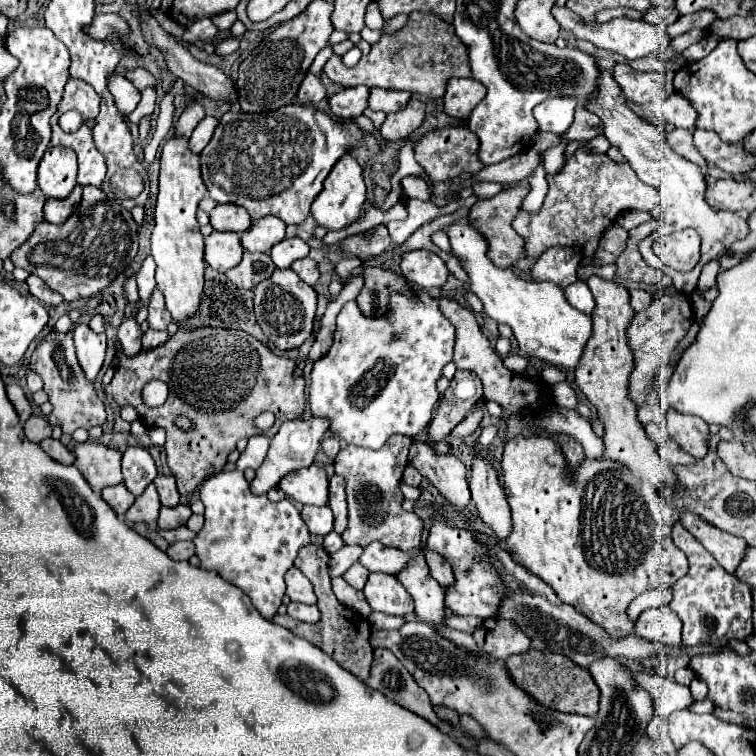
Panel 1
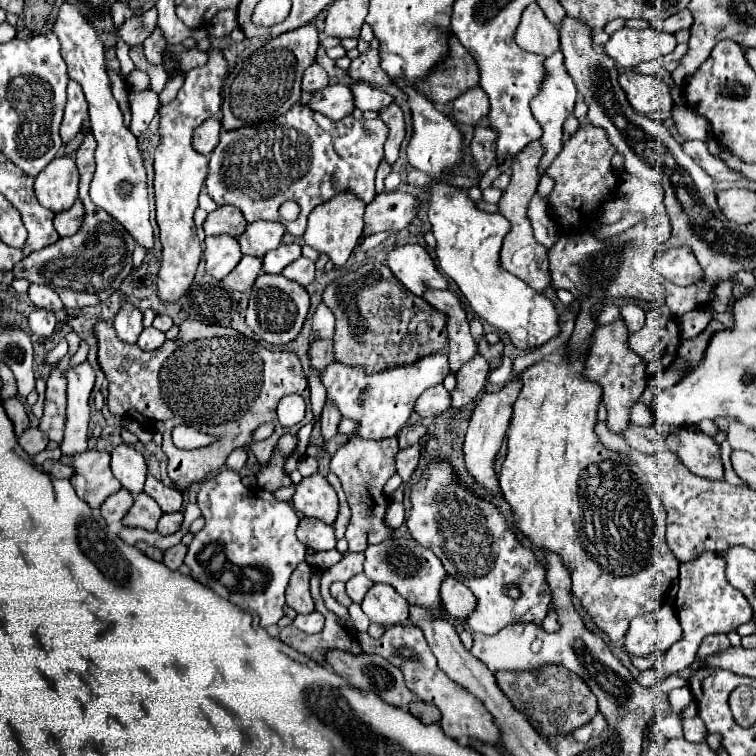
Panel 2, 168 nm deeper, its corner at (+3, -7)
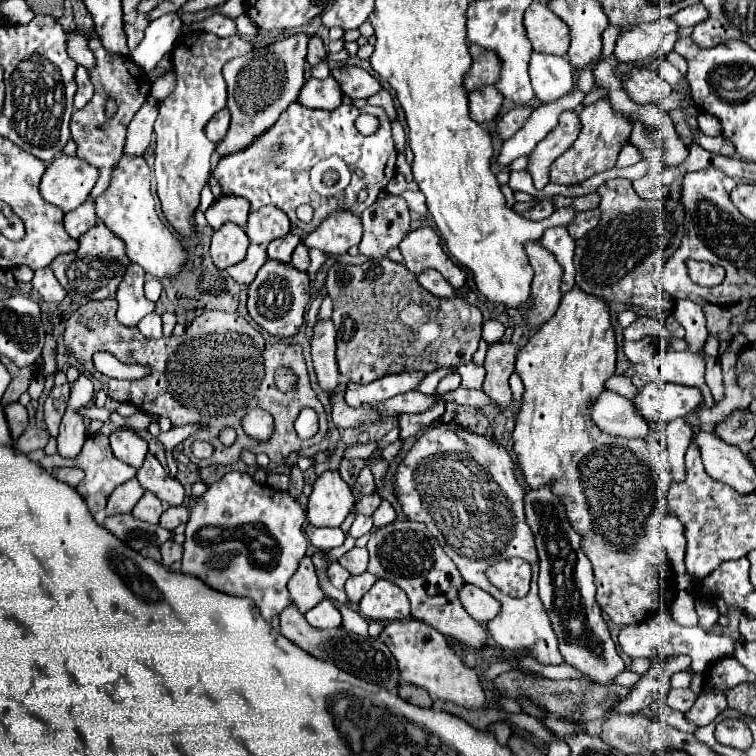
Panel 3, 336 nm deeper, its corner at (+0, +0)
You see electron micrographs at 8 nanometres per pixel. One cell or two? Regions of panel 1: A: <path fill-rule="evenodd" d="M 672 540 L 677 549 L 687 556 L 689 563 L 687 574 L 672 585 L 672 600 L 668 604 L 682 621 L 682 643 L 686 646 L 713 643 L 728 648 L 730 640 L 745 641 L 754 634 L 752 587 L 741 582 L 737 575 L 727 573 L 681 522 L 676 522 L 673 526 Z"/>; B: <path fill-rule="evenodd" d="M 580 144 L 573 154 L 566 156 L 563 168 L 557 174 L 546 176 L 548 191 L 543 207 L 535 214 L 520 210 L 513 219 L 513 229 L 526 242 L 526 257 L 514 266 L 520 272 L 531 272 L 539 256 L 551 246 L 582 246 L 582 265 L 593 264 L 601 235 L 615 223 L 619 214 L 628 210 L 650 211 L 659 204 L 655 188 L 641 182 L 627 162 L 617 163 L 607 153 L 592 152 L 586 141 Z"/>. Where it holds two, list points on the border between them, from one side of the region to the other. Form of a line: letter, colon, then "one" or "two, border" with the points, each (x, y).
A: one
B: one

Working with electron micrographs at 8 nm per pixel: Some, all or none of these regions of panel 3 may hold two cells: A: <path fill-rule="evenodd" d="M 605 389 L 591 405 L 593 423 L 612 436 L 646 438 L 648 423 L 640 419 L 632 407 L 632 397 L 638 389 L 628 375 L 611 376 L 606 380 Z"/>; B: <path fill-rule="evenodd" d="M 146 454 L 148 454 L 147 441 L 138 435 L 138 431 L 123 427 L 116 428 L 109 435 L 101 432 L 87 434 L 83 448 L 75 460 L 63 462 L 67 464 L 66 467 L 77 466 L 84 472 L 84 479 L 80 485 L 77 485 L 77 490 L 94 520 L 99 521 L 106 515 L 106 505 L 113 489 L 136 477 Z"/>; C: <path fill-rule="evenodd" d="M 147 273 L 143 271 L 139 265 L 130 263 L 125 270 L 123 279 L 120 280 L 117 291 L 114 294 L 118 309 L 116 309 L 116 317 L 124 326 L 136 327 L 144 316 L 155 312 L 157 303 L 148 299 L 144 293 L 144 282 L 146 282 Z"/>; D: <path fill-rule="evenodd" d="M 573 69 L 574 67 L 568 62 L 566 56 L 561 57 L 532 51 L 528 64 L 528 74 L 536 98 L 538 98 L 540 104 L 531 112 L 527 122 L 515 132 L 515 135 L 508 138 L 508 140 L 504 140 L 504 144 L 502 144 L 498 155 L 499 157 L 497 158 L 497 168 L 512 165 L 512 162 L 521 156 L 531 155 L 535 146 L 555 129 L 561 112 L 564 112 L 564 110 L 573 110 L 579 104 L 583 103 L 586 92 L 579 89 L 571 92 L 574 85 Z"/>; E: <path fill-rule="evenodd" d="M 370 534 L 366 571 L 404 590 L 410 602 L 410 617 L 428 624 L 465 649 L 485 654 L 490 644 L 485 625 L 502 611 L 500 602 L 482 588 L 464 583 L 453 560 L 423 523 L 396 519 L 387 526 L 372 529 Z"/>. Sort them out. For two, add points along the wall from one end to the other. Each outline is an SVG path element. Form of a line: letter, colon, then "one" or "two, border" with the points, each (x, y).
A: two, border (606, 389), (617, 391), (631, 400)
B: two, border (108, 435), (112, 453), (121, 461), (129, 463), (137, 469)
C: one
D: two, border (570, 91), (568, 94), (562, 95), (549, 103), (540, 103)
E: two, border (464, 583), (459, 591), (459, 599), (466, 611), (484, 626)

